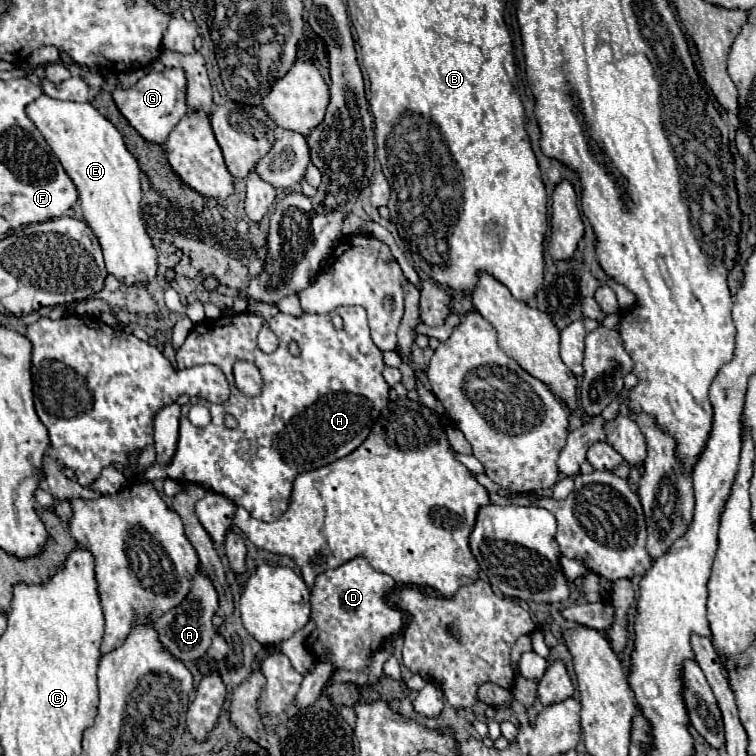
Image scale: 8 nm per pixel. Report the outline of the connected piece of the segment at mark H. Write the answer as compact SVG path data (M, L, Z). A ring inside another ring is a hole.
M358 305L352 307L338 307L332 313L326 315L312 315L312 313L302 313L302 317L292 317L278 313L268 321L270 329L276 333L280 339L278 349L272 355L266 355L258 349L256 345L256 335L260 327L266 321L254 313L232 313L232 315L222 315L218 319L206 319L200 325L196 325L184 345L176 351L176 363L180 369L212 363L228 379L230 385L230 397L226 403L208 403L208 401L190 401L186 407L182 407L182 417L180 417L180 445L174 453L174 459L170 465L162 467L154 463L152 467L146 469L144 479L154 481L158 477L162 479L174 479L180 483L196 483L202 485L206 491L214 491L220 495L226 495L232 499L238 507L244 507L252 517L262 519L262 521L276 521L282 517L290 505L292 497L292 485L296 475L304 471L314 471L320 469L328 463L334 463L336 459L346 457L352 453L362 441L368 437L370 427L376 423L380 417L380 411L388 403L388 383L382 377L382 369L386 367L382 361L382 351L372 343L370 329L368 329L368 319L366 311ZM332 315L340 315L344 319L344 329L334 329L332 327ZM296 341L300 347L300 357L290 355L288 343ZM236 359L246 359L252 361L264 379L264 389L258 397L246 397L242 395L232 377L232 365ZM194 403L202 403L210 409L210 423L206 427L194 427L188 421L188 407ZM230 413L236 417L238 427L228 429L224 425L224 415Z

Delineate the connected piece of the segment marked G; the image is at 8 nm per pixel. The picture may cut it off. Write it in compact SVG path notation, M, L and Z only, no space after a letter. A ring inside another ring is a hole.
M164 69L162 73L146 73L136 85L130 89L116 87L114 103L120 113L128 119L128 123L150 143L164 145L170 131L178 125L178 121L188 113L186 105L186 75L182 69Z

